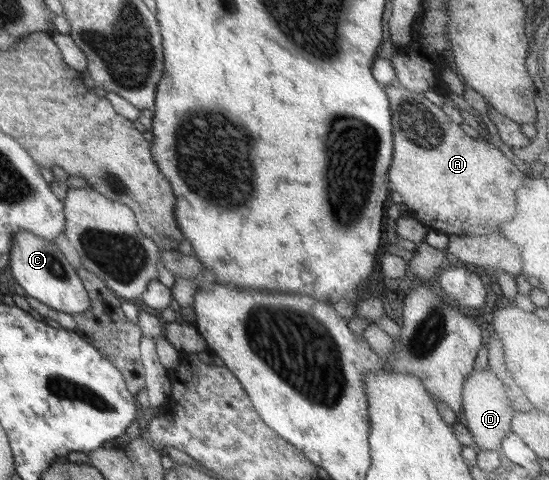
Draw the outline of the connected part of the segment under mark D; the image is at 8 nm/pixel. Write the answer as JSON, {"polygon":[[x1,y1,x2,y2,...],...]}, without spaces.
{"polygon":[[488,366,484,370,473,368,470,374,466,375,461,390,461,407,464,410,466,428,471,432,477,446,475,450,500,447,502,439,511,431,511,418,516,411,512,409,502,383]]}

